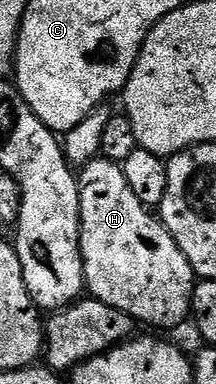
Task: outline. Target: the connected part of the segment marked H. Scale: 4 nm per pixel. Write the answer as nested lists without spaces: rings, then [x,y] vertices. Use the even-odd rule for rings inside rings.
[[[98,156],[80,170],[81,188],[81,253],[85,266],[85,284],[94,298],[118,308],[145,325],[158,325],[173,329],[184,317],[190,316],[193,307],[195,274],[193,264],[186,259],[175,239],[156,216],[131,191],[124,168],[116,161]]]

